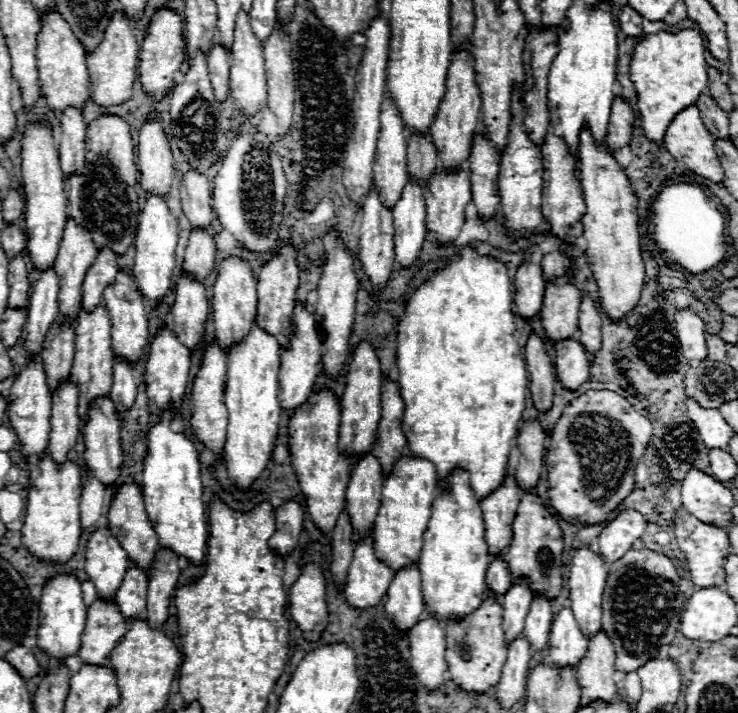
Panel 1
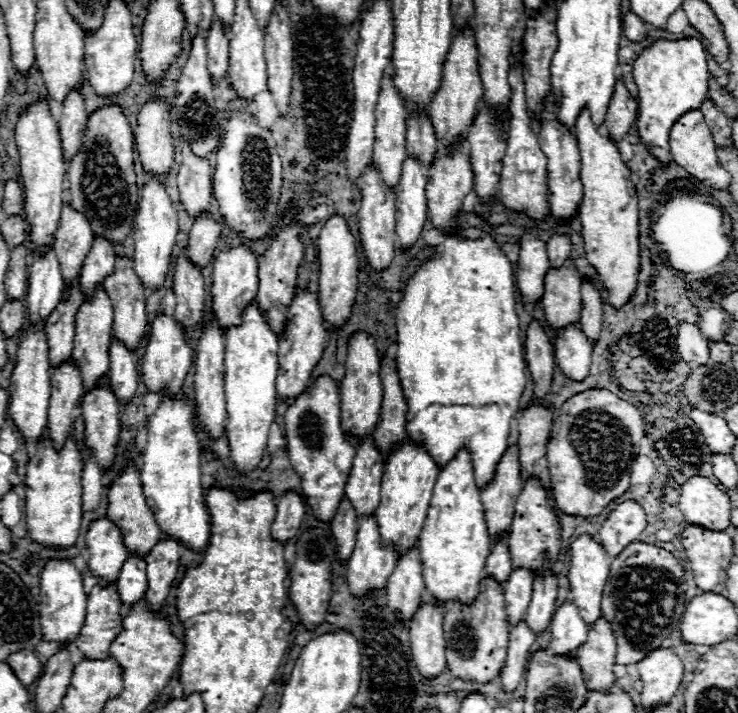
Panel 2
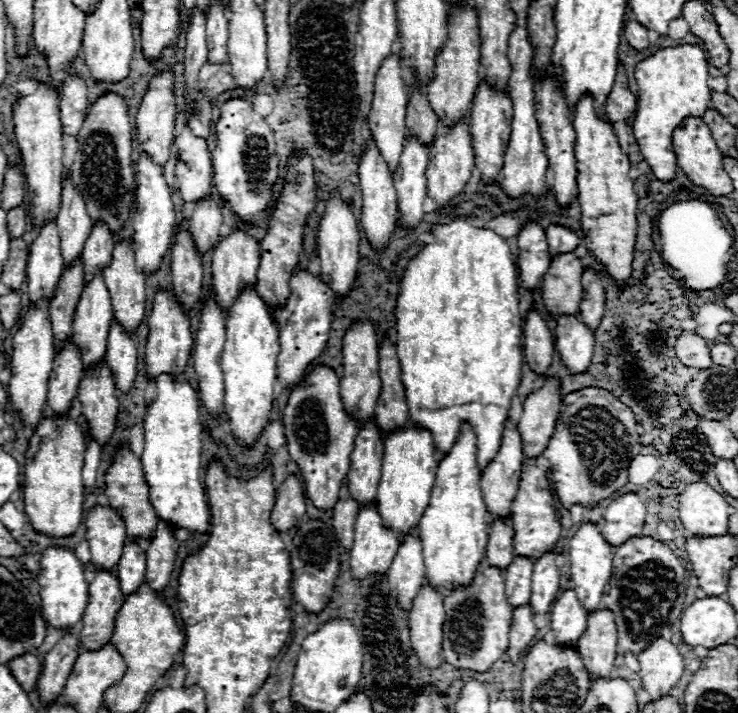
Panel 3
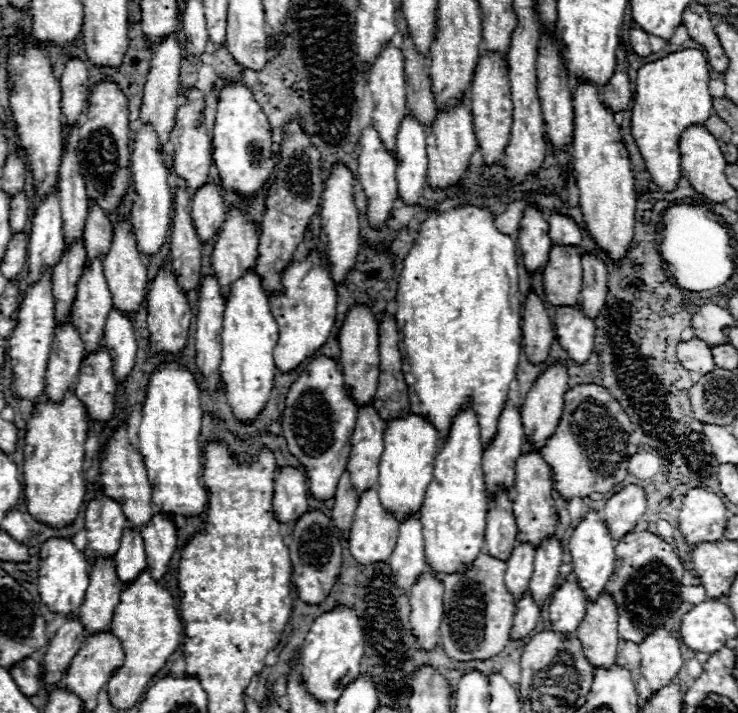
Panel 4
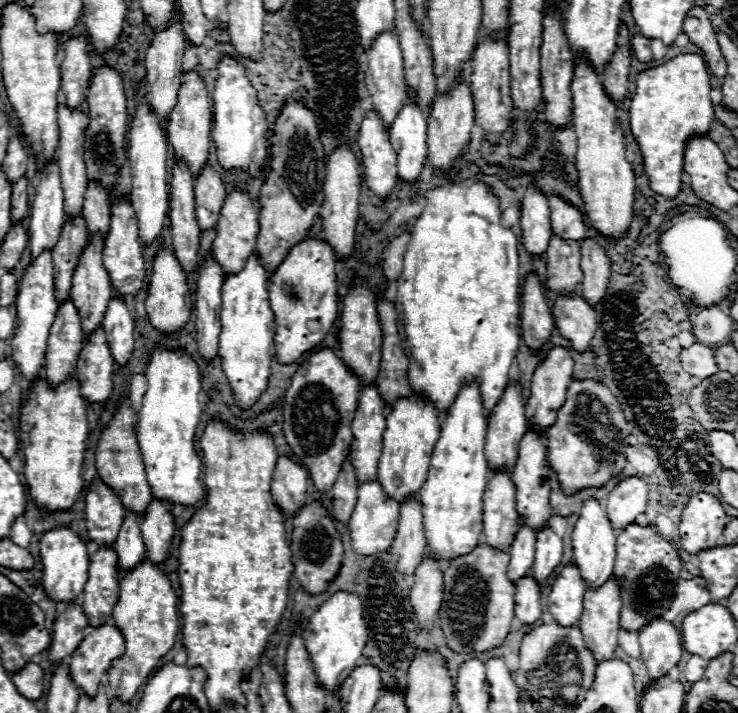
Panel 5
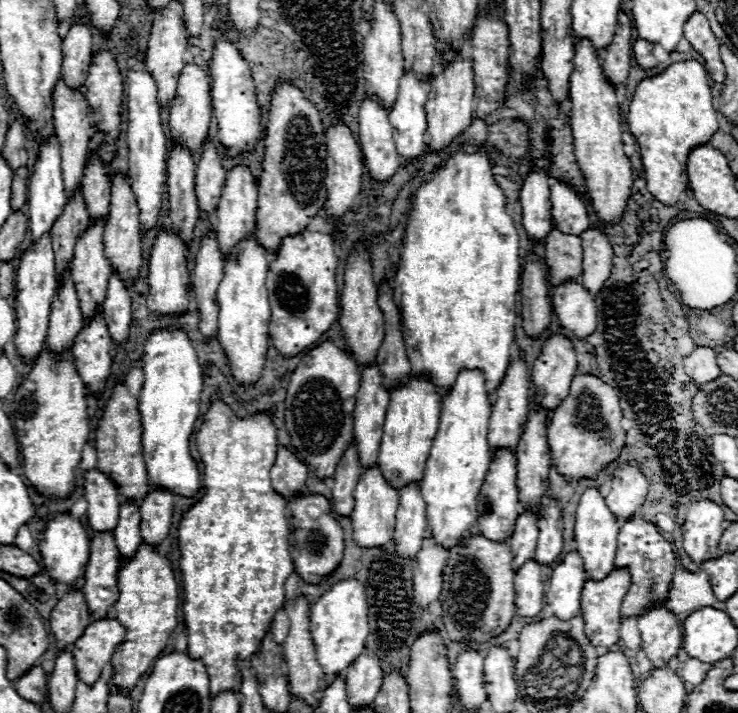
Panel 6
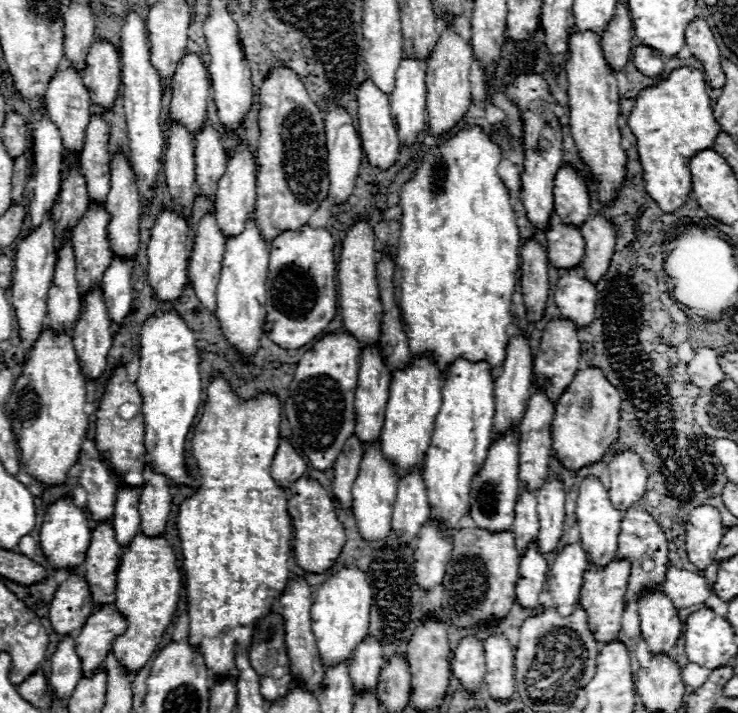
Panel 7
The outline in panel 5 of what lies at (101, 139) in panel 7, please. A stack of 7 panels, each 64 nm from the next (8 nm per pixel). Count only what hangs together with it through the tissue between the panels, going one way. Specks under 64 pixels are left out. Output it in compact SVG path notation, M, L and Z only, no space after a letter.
M88 184L86 196L84 196L84 220L86 228L90 232L88 238L92 238L96 232L102 234L102 238L108 236L110 228L110 198L98 184Z

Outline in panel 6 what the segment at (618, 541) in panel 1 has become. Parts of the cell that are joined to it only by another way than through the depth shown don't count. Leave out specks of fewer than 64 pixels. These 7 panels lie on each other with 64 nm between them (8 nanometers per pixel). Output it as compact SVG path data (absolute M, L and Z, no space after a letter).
M622 464L612 478L612 490L606 496L608 508L616 512L618 520L628 520L634 516L648 496L648 480L636 466Z

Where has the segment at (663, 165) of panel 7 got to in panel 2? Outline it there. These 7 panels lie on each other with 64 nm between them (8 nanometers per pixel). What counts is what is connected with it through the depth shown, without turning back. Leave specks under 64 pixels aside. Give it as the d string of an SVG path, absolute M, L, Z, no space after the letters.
M694 36L680 40L654 40L634 60L632 76L638 86L638 136L650 148L650 152L666 164L672 160L668 148L670 128L684 112L698 110L708 94L710 74L706 66L706 48Z

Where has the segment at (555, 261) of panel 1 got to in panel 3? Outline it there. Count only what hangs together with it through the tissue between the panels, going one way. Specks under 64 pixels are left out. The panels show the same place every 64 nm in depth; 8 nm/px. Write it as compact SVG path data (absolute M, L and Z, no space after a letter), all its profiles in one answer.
M550 226L548 232L546 232L546 238L548 238L548 244L550 244L550 254L560 254L560 252L572 252L580 238L570 232L568 228L562 228L562 226Z

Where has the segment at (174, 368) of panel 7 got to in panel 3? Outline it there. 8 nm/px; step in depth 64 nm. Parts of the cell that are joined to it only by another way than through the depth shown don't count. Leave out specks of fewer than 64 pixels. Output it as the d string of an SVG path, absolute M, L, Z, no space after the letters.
M158 376L154 382L156 400L144 418L144 454L140 456L144 478L150 490L150 504L168 526L184 528L190 534L204 536L210 526L208 502L200 480L200 402L188 382L172 382L170 376Z

